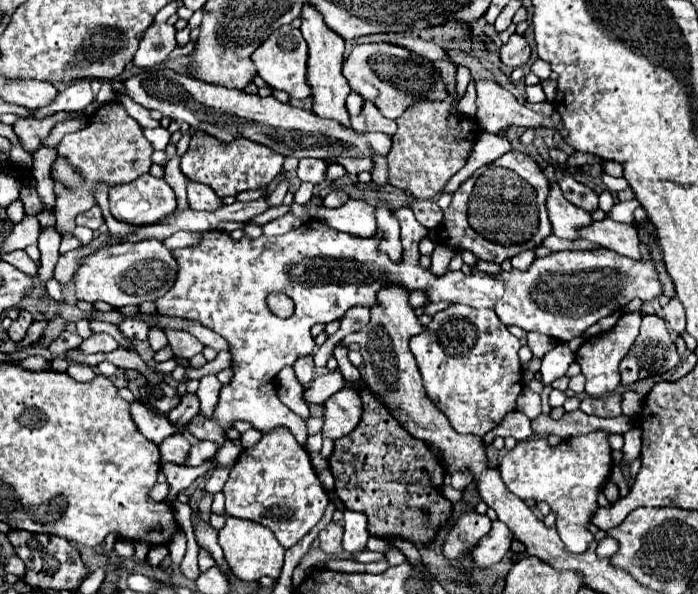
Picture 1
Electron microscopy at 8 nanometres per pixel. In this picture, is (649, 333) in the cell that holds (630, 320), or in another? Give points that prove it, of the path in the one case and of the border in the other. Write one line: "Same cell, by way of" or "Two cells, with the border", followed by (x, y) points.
Two cells, with the border (622, 384), (619, 365), (637, 338), (642, 314)

